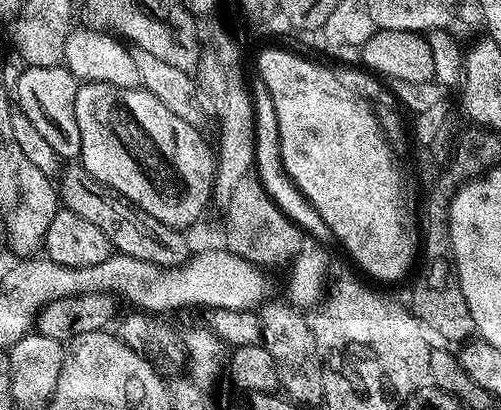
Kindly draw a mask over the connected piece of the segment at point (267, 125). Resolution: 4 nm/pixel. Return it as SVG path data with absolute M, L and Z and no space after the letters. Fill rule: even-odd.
M258 76L253 77L253 82L250 82L250 93L252 95L252 107L254 108L254 132L256 133L255 177L259 178L262 188L266 188L270 200L274 200L274 204L278 204L278 208L282 208L284 215L295 226L300 227L311 241L312 238L316 241L313 243L331 243L333 236L330 232L330 224L326 224L326 220L322 220L322 216L318 216L318 208L314 208L310 204L310 200L306 200L306 196L296 187L294 180L282 164L278 115L274 113L274 99L270 97L270 88L266 88L266 80L262 80Z

